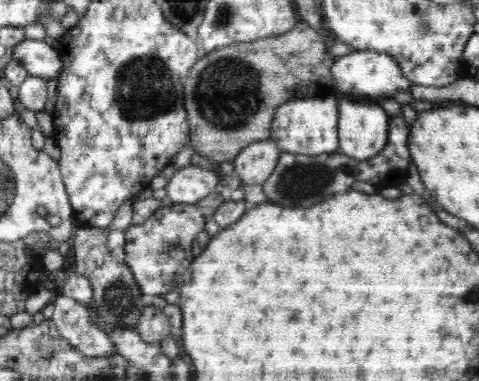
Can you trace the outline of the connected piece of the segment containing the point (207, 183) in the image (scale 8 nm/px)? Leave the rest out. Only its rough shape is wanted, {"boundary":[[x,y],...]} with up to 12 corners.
{"boundary":[[190,165],[166,185],[168,199],[196,203],[220,186],[215,172]]}

